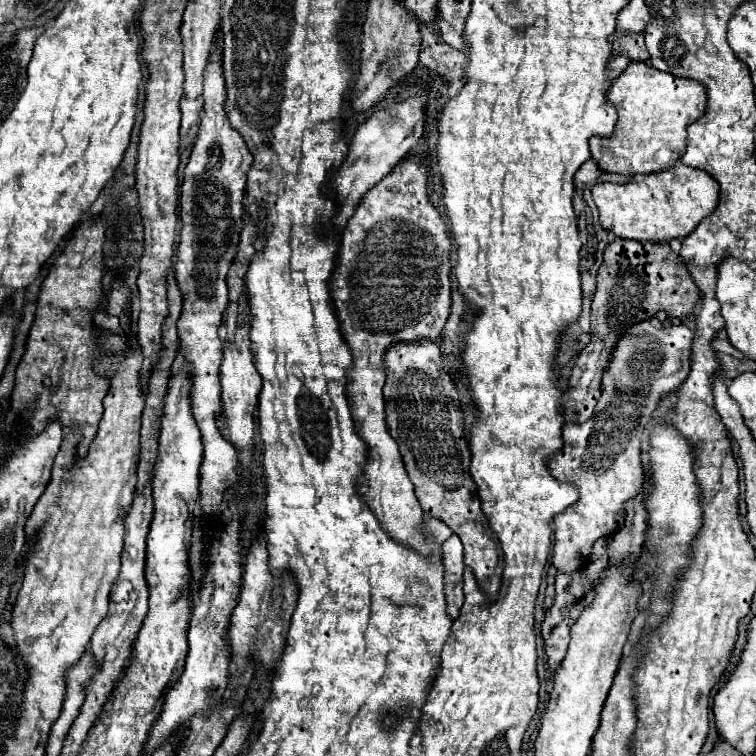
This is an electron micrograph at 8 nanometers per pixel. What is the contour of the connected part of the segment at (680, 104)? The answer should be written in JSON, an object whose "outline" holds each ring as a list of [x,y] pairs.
{"outline":[[[632,62],[622,78],[616,78],[607,92],[617,111],[618,118],[614,136],[592,138],[592,158],[600,170],[624,176],[652,174],[668,170],[684,154],[686,148],[686,126],[706,110],[706,90],[700,82],[676,78],[660,72],[644,62]]]}

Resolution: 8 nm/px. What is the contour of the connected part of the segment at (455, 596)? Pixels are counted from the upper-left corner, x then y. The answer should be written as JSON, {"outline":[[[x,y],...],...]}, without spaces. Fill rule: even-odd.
{"outline":[[[452,534],[444,544],[444,594],[448,602],[448,614],[450,618],[458,618],[462,602],[464,602],[464,592],[462,592],[462,572],[464,572],[464,552],[462,552],[462,542],[456,534]]]}

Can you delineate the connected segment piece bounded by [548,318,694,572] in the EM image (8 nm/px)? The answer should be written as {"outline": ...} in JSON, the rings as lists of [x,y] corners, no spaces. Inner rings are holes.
{"outline":[[[650,318],[632,326],[612,354],[594,416],[584,424],[566,424],[562,428],[564,448],[550,460],[550,474],[574,482],[580,498],[554,518],[552,564],[560,572],[582,568],[594,542],[616,532],[616,516],[624,512],[628,500],[642,492],[642,434],[660,396],[674,392],[688,378],[692,340],[694,332],[684,324],[664,326],[658,318]]]}

